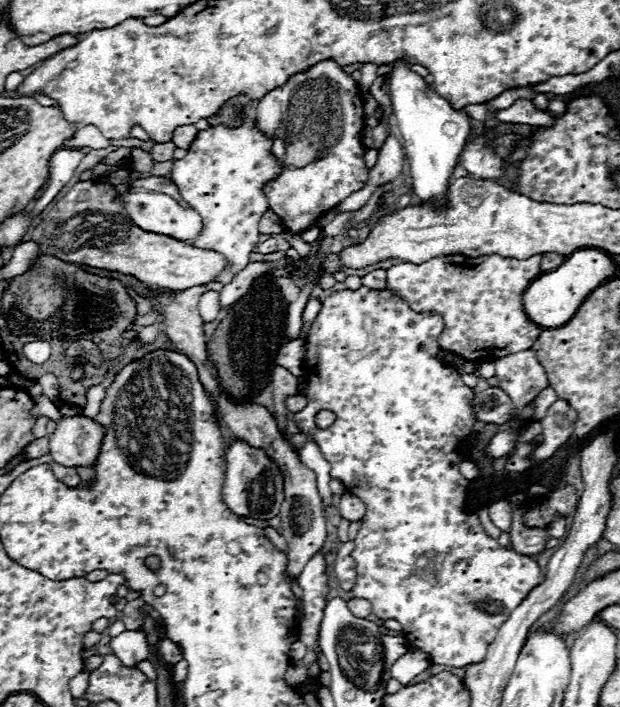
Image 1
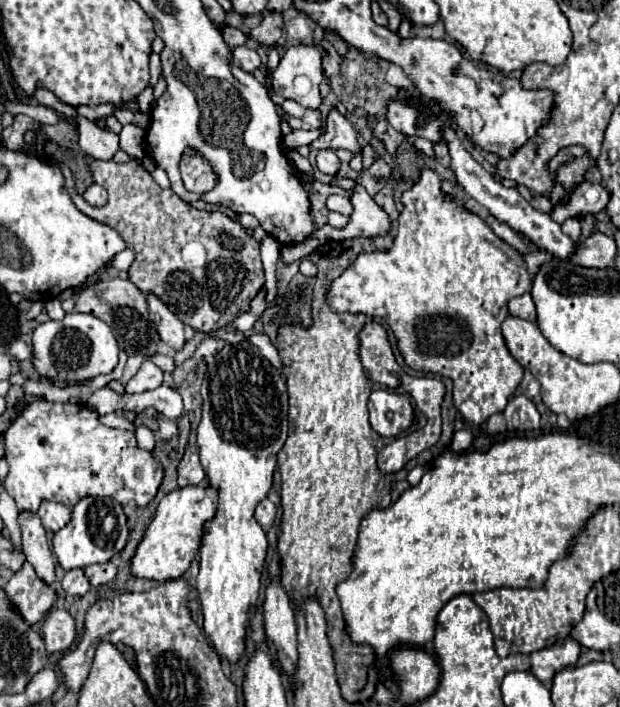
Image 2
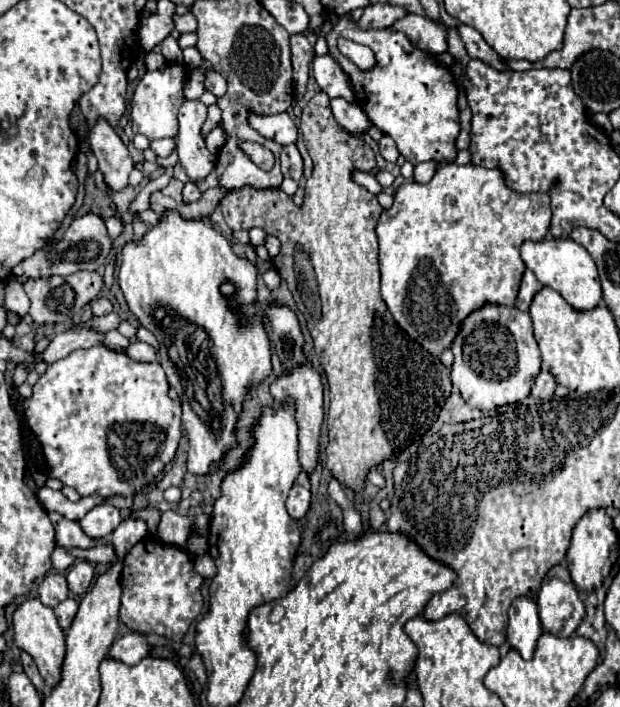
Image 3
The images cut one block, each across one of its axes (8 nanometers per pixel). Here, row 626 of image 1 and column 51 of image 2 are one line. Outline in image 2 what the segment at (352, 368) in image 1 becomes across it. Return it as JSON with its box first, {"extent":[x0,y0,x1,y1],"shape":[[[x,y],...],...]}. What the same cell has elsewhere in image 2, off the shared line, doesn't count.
{"extent":[4,396,164,512],"shape":[[[24,396],[22,400],[26,400],[24,410],[18,414],[14,424],[4,434],[6,440],[4,458],[10,464],[4,488],[14,498],[18,510],[36,512],[40,502],[44,500],[56,500],[72,508],[84,496],[110,496],[118,500],[122,506],[128,504],[130,500],[134,500],[138,506],[148,506],[148,502],[156,496],[164,470],[148,450],[140,450],[136,446],[134,432],[102,426],[98,414],[92,412],[88,406],[56,404],[48,400],[38,400],[36,396]]]}

